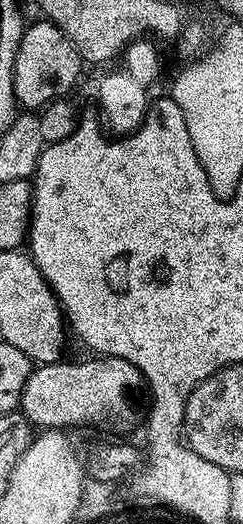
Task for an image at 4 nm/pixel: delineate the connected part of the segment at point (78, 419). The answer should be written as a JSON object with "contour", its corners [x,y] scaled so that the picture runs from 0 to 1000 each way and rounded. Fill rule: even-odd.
{"contour":[[[391,677],[370,685],[309,691],[263,685],[132,702],[86,767],[86,786],[132,813],[177,823],[272,821],[276,811],[358,811],[420,796],[490,803],[535,792],[539,756],[593,733],[588,714],[494,681]]]}

